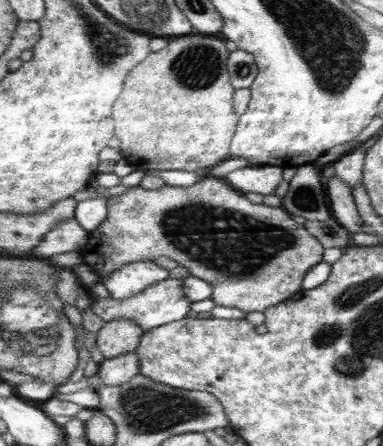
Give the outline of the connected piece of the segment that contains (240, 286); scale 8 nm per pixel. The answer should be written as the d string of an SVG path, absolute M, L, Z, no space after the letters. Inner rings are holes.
M207 175L201 178L197 184L189 187L172 187L164 185L157 190L143 189L143 187L135 187L133 190L129 190L129 193L119 196L110 196L107 203L109 206L109 215L103 225L97 227L97 231L89 234L90 241L88 246L83 248L80 253L83 259L86 259L87 264L92 271L98 273L103 282L108 275L115 273L118 269L123 268L125 265L135 263L137 261L155 260L161 256L169 257L174 261L177 261L180 266L186 268L190 275L197 277L206 277L208 282L214 287L212 298L216 301L216 305L224 305L225 307L236 307L245 314L252 311L264 312L267 307L273 307L283 303L285 299L291 299L295 293L299 293L302 290L305 276L308 275L311 268L315 268L317 264L321 264L324 261L324 246L317 240L309 230L305 228L305 225L293 221L293 217L282 206L280 207L267 207L267 205L257 204L251 202L247 197L244 197L243 193L232 188L225 179L215 178Z

